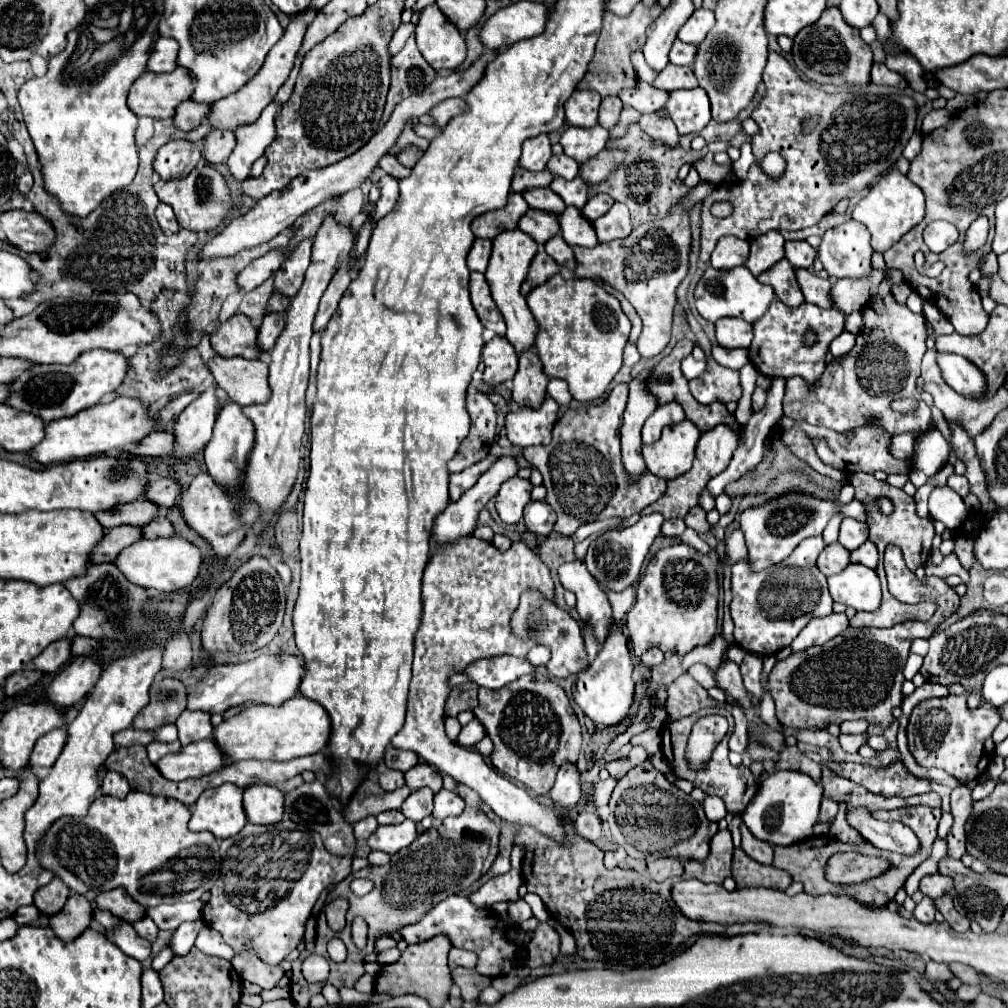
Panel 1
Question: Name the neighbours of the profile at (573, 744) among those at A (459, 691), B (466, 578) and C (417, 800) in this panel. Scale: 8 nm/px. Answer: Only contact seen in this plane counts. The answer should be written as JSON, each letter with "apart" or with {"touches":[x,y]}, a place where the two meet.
{"A":{"touches":[478,700]},"B":{"touches":[508,777]},"C":"apart"}

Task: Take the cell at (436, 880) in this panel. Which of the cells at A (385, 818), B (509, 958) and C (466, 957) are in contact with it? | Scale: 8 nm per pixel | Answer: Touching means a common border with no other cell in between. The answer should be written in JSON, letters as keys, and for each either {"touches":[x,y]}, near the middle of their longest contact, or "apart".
{"A":"apart","B":{"touches":[425,913]},"C":"apart"}

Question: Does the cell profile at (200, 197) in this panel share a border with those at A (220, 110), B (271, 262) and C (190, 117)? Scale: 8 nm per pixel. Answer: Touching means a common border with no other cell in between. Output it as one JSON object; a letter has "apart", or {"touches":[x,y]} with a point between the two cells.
{"A":"apart","B":"apart","C":"apart"}

